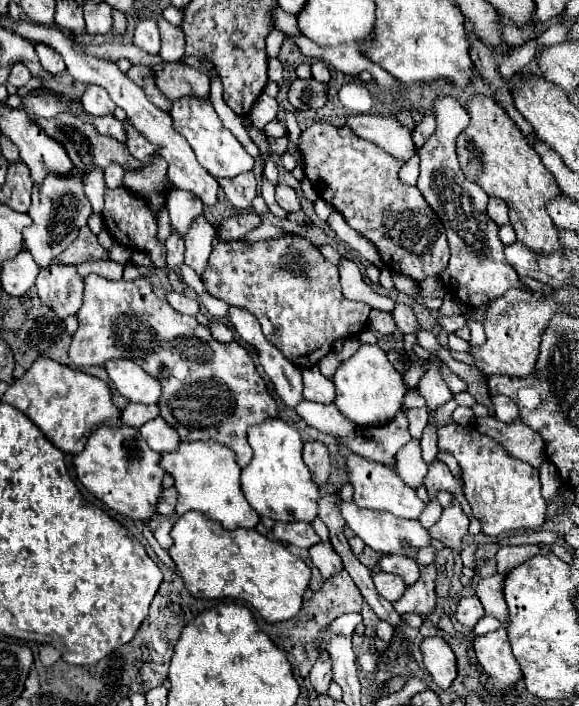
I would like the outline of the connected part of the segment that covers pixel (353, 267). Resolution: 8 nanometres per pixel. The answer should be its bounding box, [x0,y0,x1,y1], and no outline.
[339,258,395,312]

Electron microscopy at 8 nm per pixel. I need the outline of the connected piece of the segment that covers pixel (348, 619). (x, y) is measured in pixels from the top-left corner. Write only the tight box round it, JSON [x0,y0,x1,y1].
[315,614,361,660]

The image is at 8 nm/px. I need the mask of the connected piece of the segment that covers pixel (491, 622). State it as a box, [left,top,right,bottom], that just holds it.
[473,616,501,634]

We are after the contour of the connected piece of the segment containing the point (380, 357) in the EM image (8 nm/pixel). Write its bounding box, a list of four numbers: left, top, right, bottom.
[333,344,407,426]

